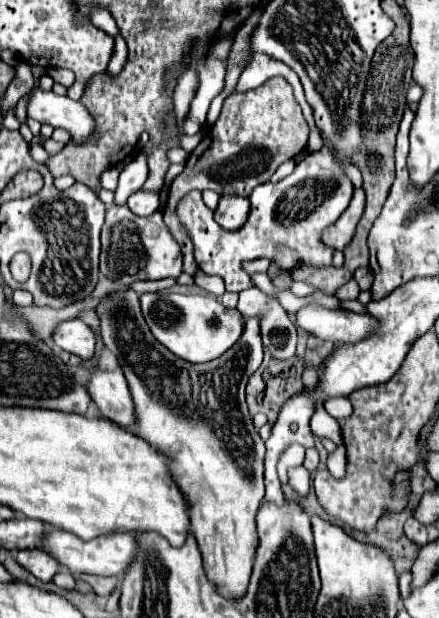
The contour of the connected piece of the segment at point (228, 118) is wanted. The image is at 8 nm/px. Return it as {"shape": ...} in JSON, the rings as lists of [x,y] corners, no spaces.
{"shape":[[[283,77],[269,79],[257,89],[251,89],[247,93],[235,93],[227,101],[223,101],[217,127],[219,129],[211,129],[201,139],[193,155],[187,159],[183,173],[175,177],[169,189],[167,207],[163,211],[169,231],[181,245],[183,271],[189,275],[197,271],[197,261],[193,257],[193,243],[189,241],[189,233],[177,217],[179,201],[193,189],[211,189],[219,195],[249,197],[257,185],[271,179],[271,175],[283,161],[297,157],[305,149],[309,137],[309,127],[303,119],[301,107],[293,97],[291,85]]]}

